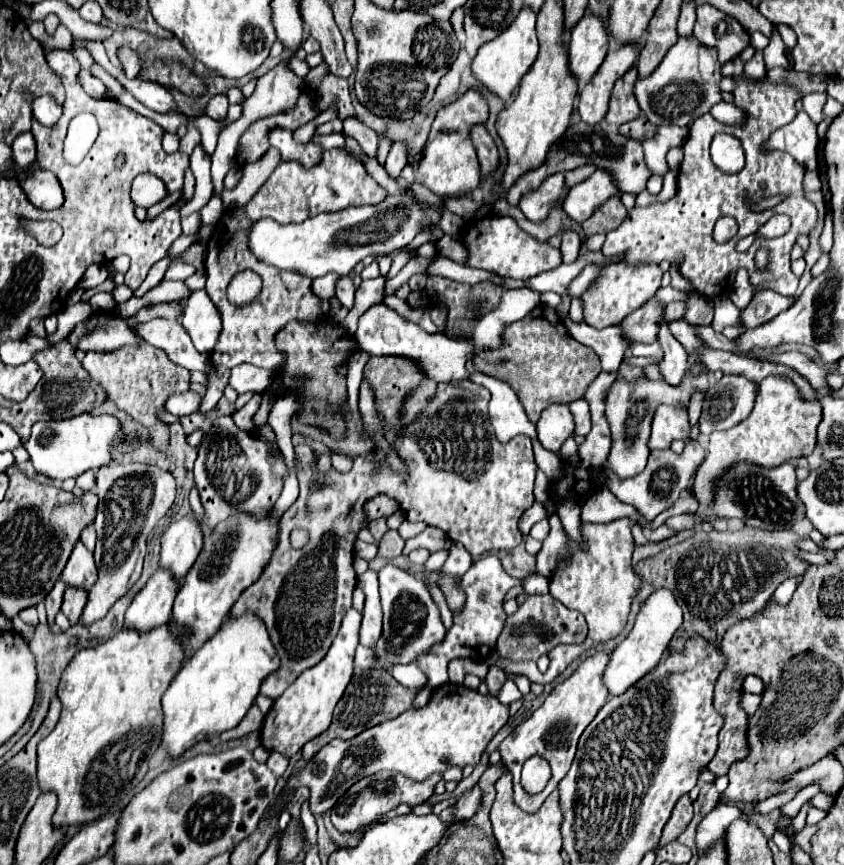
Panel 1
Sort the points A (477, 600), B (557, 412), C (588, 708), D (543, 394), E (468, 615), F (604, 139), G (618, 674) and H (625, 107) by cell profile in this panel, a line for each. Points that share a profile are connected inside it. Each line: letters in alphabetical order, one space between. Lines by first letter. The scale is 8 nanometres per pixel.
A E
B
C
D
F
G
H

